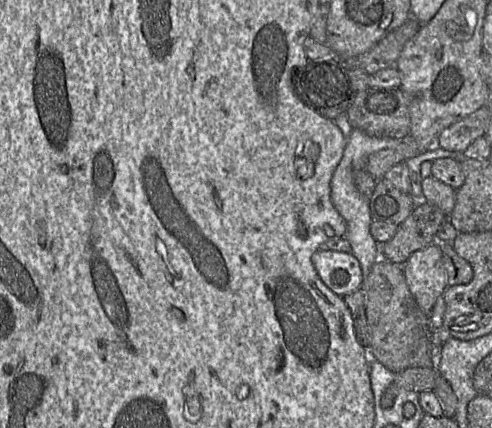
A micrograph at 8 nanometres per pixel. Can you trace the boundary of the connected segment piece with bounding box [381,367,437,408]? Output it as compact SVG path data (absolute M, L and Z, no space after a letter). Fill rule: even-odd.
M409 367L397 376L391 386L386 390L381 398L383 408L390 408L400 389L410 390L417 393L422 391L434 391L437 379L437 371L435 368Z

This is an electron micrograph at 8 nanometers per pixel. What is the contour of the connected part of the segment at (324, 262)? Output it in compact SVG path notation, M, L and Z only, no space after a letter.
M317 250L312 263L324 284L340 297L361 288L364 282L360 263L352 253Z

